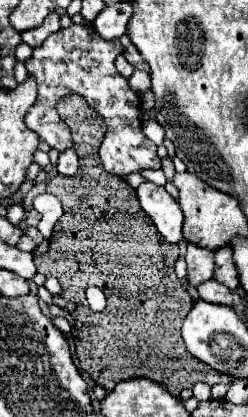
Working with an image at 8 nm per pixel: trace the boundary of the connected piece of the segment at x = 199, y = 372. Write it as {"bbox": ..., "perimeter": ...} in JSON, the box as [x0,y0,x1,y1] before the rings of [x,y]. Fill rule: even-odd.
{"bbox":[34,95,232,397],"perimeter":[[[66,95],[56,109],[72,131],[80,169],[74,177],[58,173],[46,183],[46,191],[62,201],[64,215],[54,225],[50,249],[42,257],[34,257],[34,263],[38,273],[54,275],[60,281],[64,301],[78,301],[72,317],[78,329],[74,345],[80,367],[102,387],[114,387],[128,377],[148,377],[160,381],[174,397],[198,381],[230,383],[232,377],[196,361],[182,341],[182,319],[194,299],[174,271],[180,247],[162,239],[138,205],[136,191],[100,167],[98,147],[106,131],[104,119],[80,95]],[[90,285],[100,287],[106,295],[108,305],[102,313],[94,313],[86,303],[84,291]]]}

